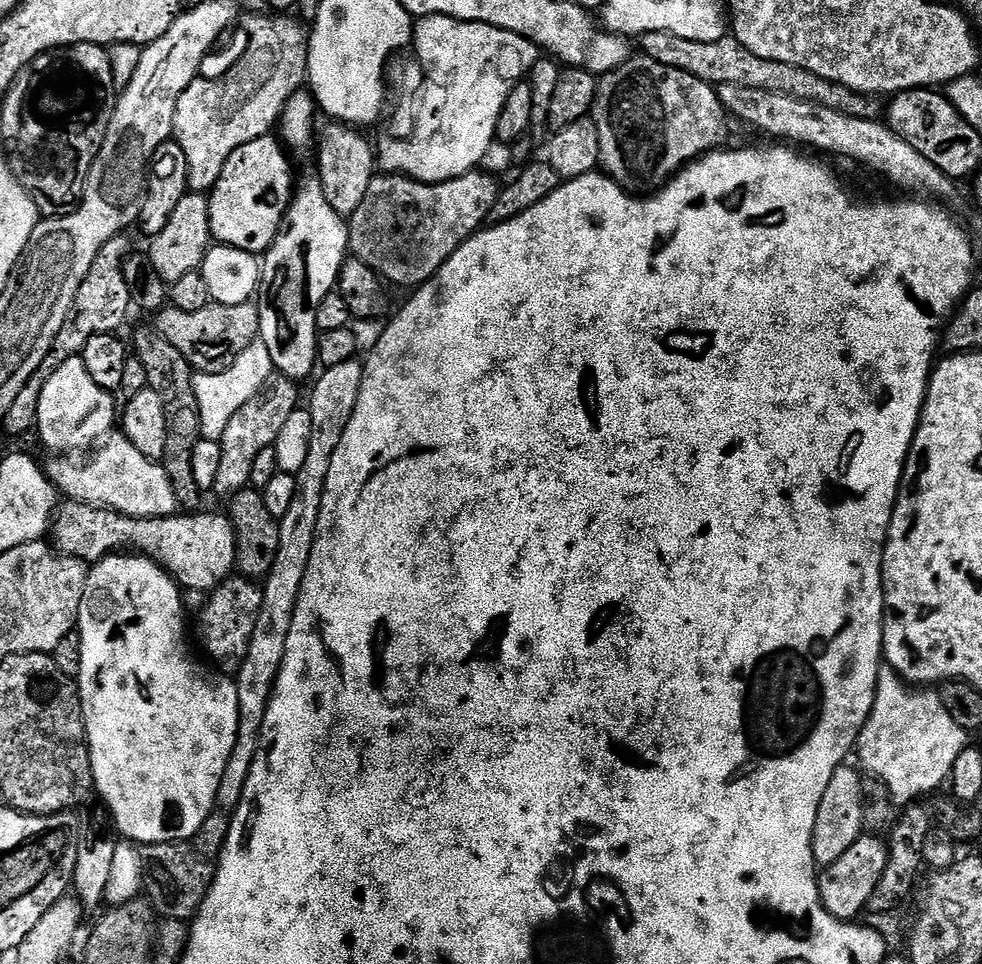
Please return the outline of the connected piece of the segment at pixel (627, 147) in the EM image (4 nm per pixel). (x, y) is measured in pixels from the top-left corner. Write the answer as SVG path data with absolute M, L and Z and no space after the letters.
M643 54L599 77L590 119L598 126L603 175L629 194L655 194L693 160L723 149L730 123L713 85Z

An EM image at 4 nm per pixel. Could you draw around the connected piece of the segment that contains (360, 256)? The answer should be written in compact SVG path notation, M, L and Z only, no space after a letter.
M473 170L440 184L427 184L399 174L373 175L366 198L362 198L362 206L358 206L347 221L348 251L389 285L415 290L426 283L470 237L485 227L494 210L494 202L500 197L502 184L496 180L499 179L495 175L483 170Z

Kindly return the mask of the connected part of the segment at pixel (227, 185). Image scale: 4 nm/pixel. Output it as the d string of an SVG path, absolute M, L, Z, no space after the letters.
M272 134L259 136L254 142L246 142L246 146L238 146L238 150L230 154L226 166L222 166L222 174L218 182L212 187L208 196L208 222L212 239L217 245L242 250L254 257L259 257L268 250L283 222L288 205L292 203L294 193L292 164L288 161L287 154L289 155L285 145Z

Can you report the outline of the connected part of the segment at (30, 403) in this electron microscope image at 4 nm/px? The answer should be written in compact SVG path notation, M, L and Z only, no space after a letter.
M124 234L118 235L110 242L106 242L102 250L98 250L94 266L90 266L90 274L86 274L82 286L78 286L78 294L74 294L74 302L70 306L70 314L66 314L66 322L62 322L62 330L58 330L46 358L42 358L42 366L38 366L38 370L30 374L26 386L22 386L18 398L14 398L10 410L6 410L6 414L2 417L2 424L10 435L20 436L23 432L33 431L38 398L50 374L54 374L54 370L58 370L58 366L62 366L62 362L66 362L71 356L81 355L86 342L90 342L92 336L115 333L116 327L127 318L132 299L124 277L124 262L130 255L126 237Z

